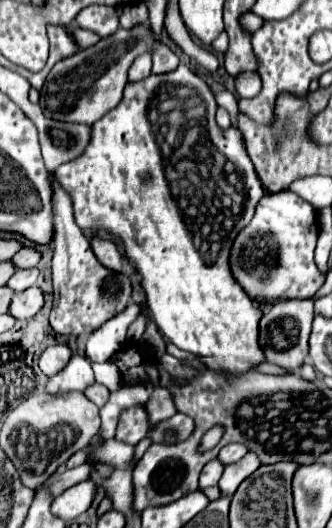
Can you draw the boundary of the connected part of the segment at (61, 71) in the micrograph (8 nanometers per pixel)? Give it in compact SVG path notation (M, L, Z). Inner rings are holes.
M136 26L136 30L118 28L116 34L102 38L98 44L76 52L72 58L60 60L48 74L40 90L40 108L46 118L58 122L74 122L92 126L104 114L108 114L122 98L122 90L128 82L128 68L140 54L156 54L156 68L162 72L174 70L178 66L178 56L162 42L152 38L150 26Z

